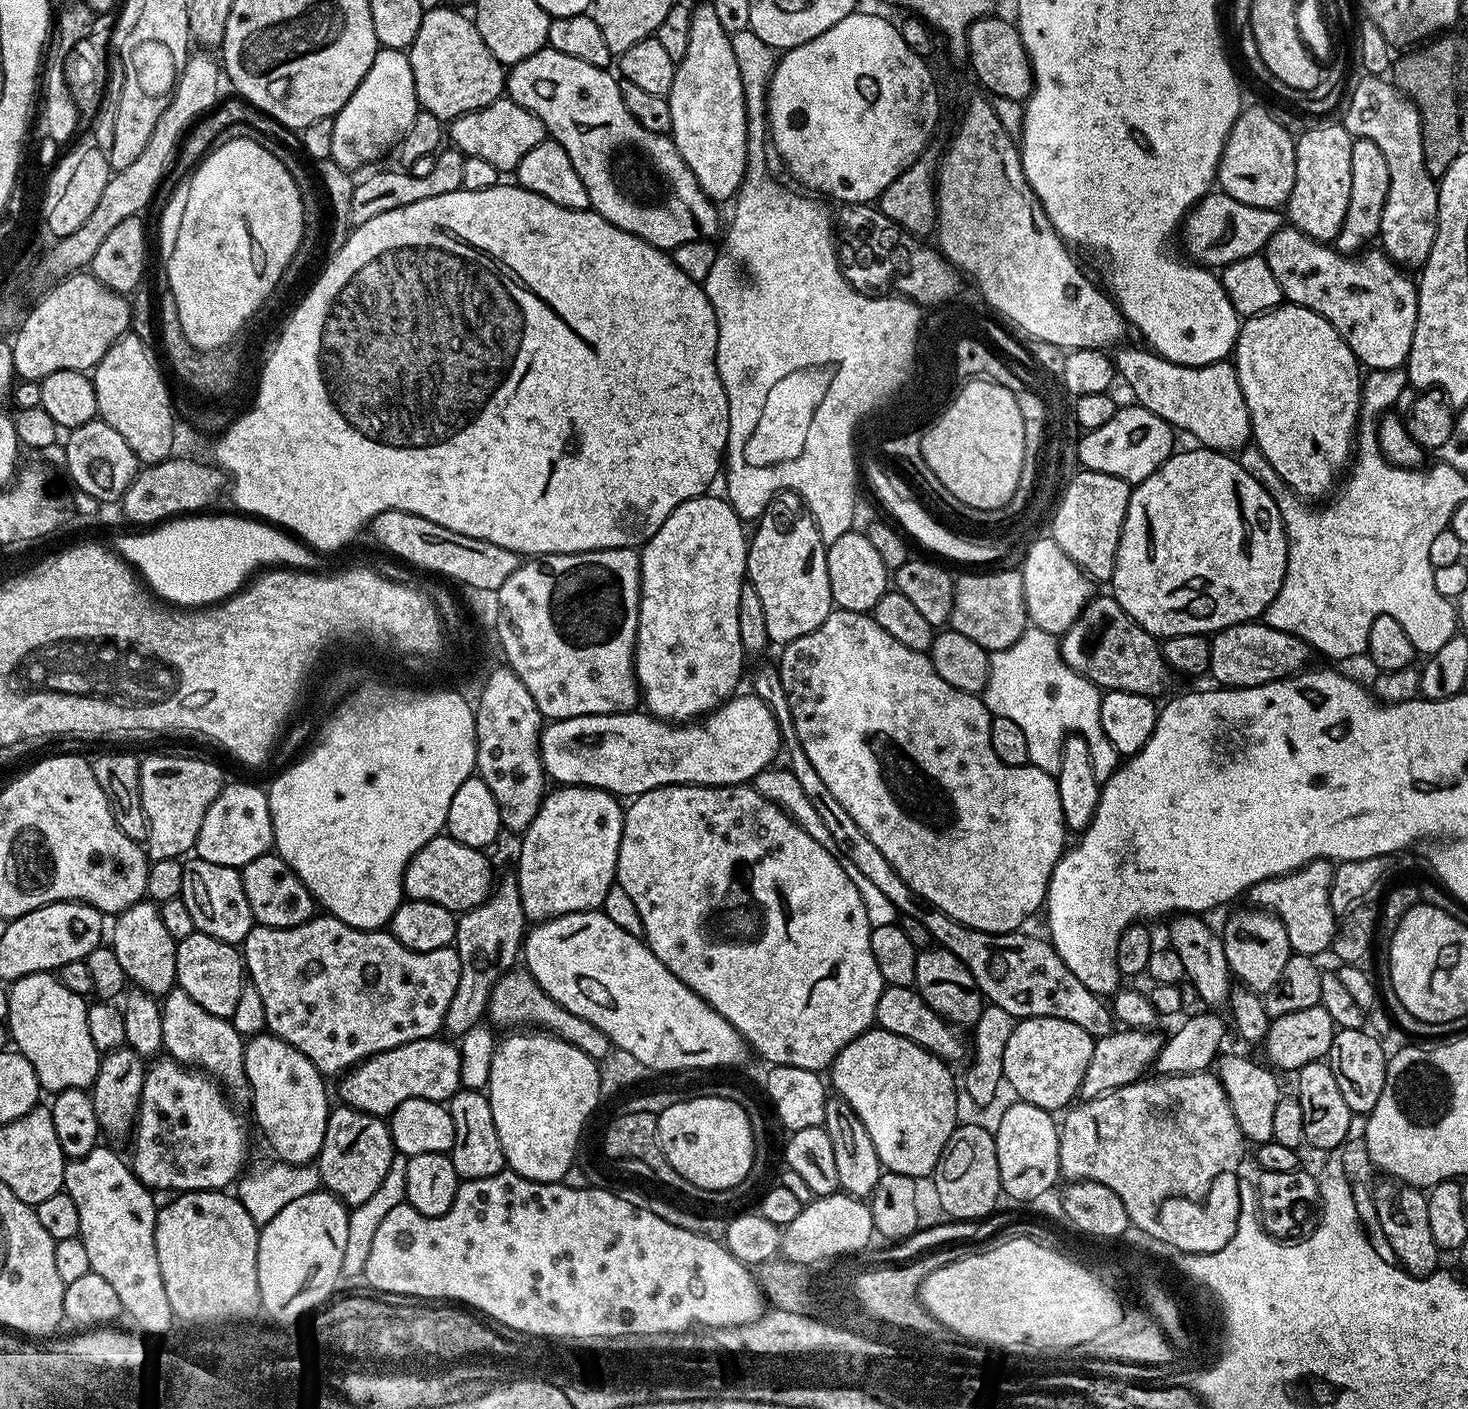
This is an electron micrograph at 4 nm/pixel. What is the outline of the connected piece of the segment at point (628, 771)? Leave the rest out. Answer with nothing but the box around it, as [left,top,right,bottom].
[540,694,782,798]

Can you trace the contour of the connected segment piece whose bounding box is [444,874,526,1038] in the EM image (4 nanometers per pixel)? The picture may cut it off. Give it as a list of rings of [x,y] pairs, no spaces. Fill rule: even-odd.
[[[512,874],[501,880],[499,877],[492,893],[457,919],[454,947],[460,959],[460,977],[458,990],[454,990],[454,998],[450,998],[450,1010],[446,1010],[444,1019],[444,1028],[452,1031],[453,1037],[465,1036],[485,1019],[488,998],[494,986],[507,972],[517,967],[526,935],[524,924],[526,917],[522,910],[520,887]]]

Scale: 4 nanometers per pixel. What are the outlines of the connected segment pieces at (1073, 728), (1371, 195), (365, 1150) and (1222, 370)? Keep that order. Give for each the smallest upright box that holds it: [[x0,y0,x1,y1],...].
[[982,642,1102,773],[1334,139,1390,254],[318,1106,394,1209],[1113,345,1252,453]]

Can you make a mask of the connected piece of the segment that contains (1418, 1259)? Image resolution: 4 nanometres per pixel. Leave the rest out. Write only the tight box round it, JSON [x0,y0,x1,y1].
[1372,1178,1442,1277]

